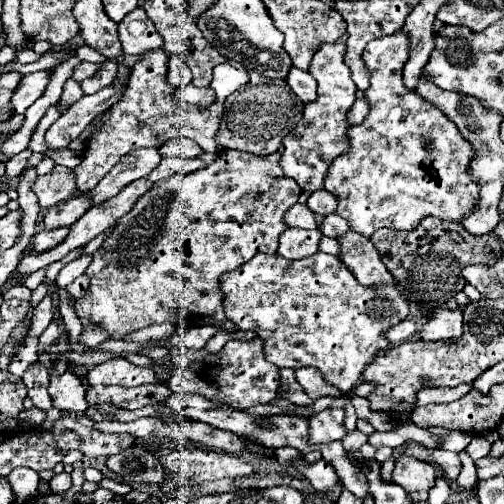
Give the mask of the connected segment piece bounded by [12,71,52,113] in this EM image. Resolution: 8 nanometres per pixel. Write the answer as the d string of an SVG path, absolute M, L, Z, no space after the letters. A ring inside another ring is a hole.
M38 71L38 73L30 73L24 75L20 87L16 89L14 97L12 97L12 109L16 113L26 113L26 109L38 99L42 97L42 93L46 91L46 85L50 81L52 73L50 71Z

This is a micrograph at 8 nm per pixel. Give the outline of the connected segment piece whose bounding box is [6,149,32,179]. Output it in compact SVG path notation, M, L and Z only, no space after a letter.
M24 149L22 153L14 155L14 157L6 163L6 179L18 177L18 175L28 167L28 159L30 159L30 155L32 155L30 149Z

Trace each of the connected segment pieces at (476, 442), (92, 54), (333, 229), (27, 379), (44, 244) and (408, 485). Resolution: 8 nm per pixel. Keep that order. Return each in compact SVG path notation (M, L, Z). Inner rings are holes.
M474 435L472 443L466 447L466 453L470 457L486 457L490 451L490 441L486 441L482 435Z
M82 45L76 49L76 55L82 59L82 61L92 61L92 63L104 63L106 59L104 57L98 57L98 51L88 47L88 45Z
M336 213L324 217L322 227L320 227L320 231L322 231L326 237L334 237L334 239L338 239L338 235L344 235L346 229L350 229L348 223L346 223L346 219L342 219L342 217L336 215Z
M32 363L24 375L22 375L22 381L28 389L28 397L34 401L34 407L42 409L42 411L48 411L52 409L52 399L48 395L48 383L50 383L50 375L48 375L48 369L42 365L42 363Z
M62 227L62 229L52 229L52 231L40 231L36 237L34 237L34 243L32 243L32 249L36 253L44 253L44 251L50 251L54 249L56 245L60 245L68 235L68 229Z
M402 455L392 471L392 481L400 485L406 493L428 491L434 487L434 479L436 479L434 467L410 455Z

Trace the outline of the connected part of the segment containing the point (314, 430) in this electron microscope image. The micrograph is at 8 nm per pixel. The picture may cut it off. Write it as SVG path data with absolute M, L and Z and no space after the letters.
M324 409L308 419L310 443L330 443L346 435L344 409Z

